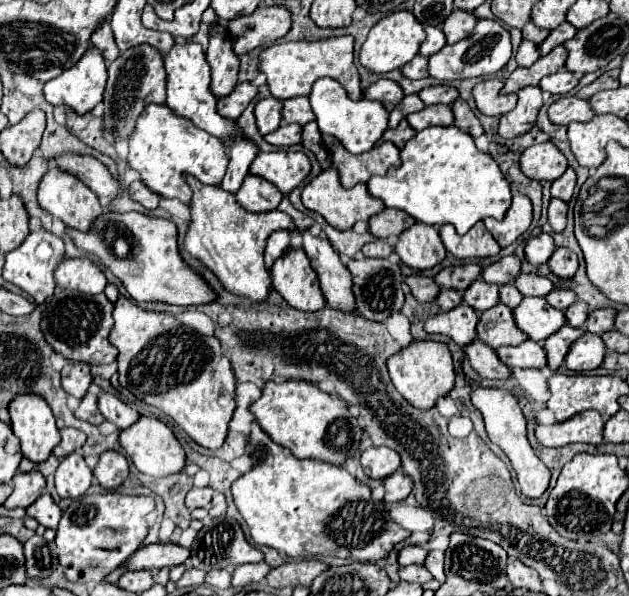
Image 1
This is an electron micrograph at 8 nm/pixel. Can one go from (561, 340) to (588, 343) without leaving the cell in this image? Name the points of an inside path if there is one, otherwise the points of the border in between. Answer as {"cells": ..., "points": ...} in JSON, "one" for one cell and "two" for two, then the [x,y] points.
{"cells":"two","points":[[563,364],[565,356],[567,356],[567,352],[569,351],[571,344],[574,342],[574,339],[580,338],[580,335],[583,335],[585,332]]}

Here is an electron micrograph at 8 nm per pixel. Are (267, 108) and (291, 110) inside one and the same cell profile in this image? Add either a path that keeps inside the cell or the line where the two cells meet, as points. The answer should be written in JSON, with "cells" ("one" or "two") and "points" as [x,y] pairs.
{"cells":"two","points":[[282,103],[280,113],[283,122]]}

